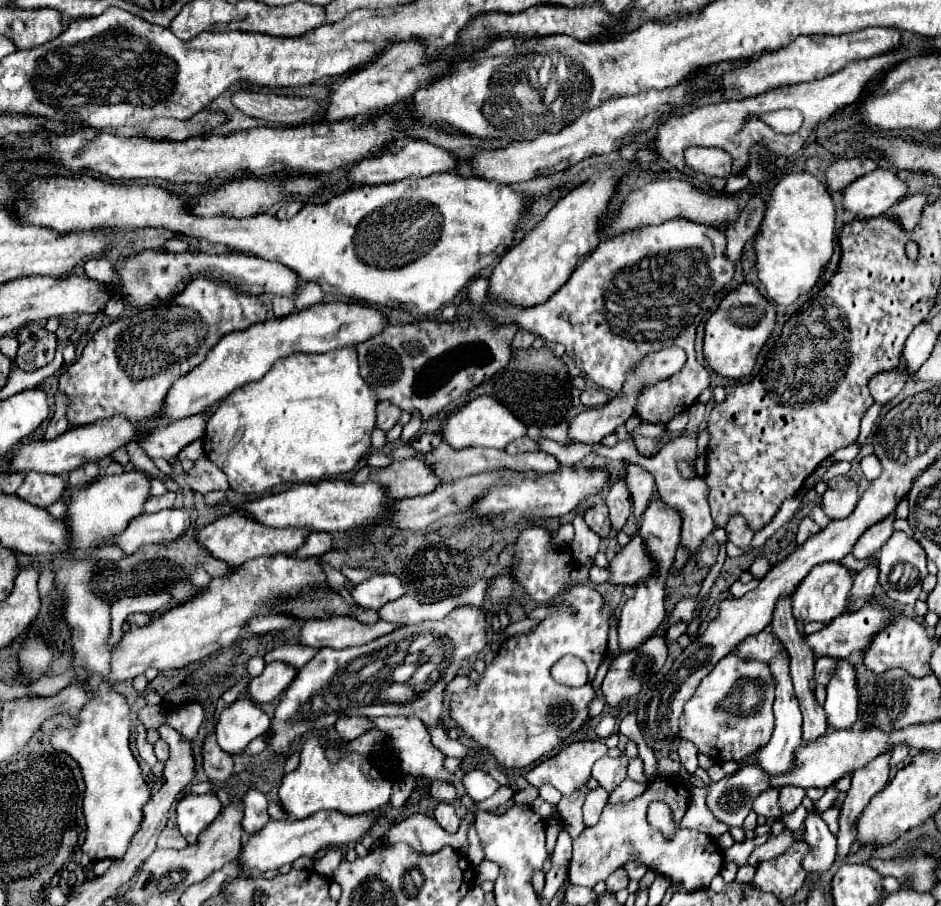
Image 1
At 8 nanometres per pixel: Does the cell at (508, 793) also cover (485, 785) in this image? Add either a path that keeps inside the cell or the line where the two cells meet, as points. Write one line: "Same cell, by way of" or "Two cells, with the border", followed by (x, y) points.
Two cells, with the border (477, 803), (483, 803), (483, 801), (491, 798), (497, 792), (497, 790), (501, 788), (502, 785)

